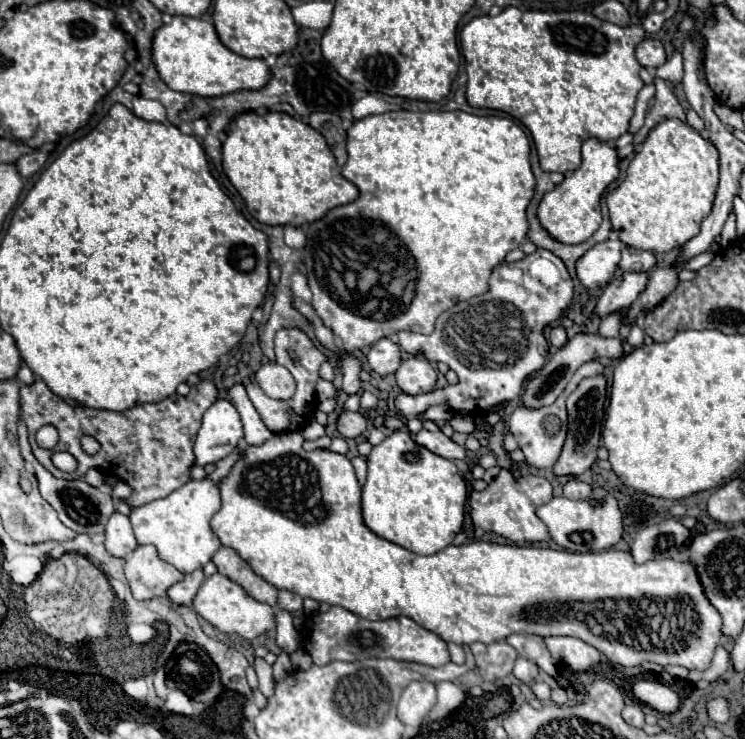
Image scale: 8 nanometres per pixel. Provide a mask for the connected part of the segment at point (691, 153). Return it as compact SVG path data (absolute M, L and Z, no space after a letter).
M665 119L649 133L629 163L625 181L607 195L611 225L629 247L653 253L675 251L699 233L701 221L713 209L717 181L719 157L715 145L681 119Z

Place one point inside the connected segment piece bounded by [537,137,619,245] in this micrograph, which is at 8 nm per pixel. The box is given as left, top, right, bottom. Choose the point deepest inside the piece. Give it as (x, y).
(571, 213)

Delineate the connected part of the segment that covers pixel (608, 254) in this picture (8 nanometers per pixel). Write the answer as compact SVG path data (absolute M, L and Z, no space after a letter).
M619 239L597 243L577 261L577 277L587 289L605 287L613 279L619 259L621 259Z

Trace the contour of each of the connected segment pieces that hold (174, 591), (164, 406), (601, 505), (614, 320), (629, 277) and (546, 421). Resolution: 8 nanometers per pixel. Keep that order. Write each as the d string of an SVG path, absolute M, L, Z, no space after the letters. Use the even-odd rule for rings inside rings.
M197 569L193 573L187 573L181 583L175 583L173 587L169 587L167 595L177 605L191 605L193 597L197 595L197 589L203 583L205 583L205 573L203 573L203 569Z
M35 377L31 385L21 385L21 417L29 429L29 443L33 449L33 455L49 473L55 477L65 479L81 479L87 469L99 469L103 475L117 477L119 481L125 481L133 493L125 503L129 507L147 505L149 501L167 497L173 489L179 489L191 479L191 467L195 463L193 453L193 441L197 437L197 431L201 427L203 413L217 401L217 385L211 379L203 379L197 385L191 387L189 395L173 395L167 397L161 403L147 403L141 407L127 409L127 413L115 413L115 411L103 411L103 409L89 409L81 405L67 405L61 397L49 391L49 387ZM53 425L59 431L59 441L51 451L67 451L77 459L77 469L73 473L63 473L57 467L51 465L51 451L45 453L35 441L35 433L45 427ZM91 435L101 443L101 449L95 455L89 455L81 447L81 437Z
M603 487L593 489L589 499L583 501L573 501L567 497L553 497L549 503L541 505L537 509L539 519L547 525L553 541L561 547L565 547L567 551L577 551L577 553L585 553L585 551L603 551L613 547L621 535L623 535L623 523L621 523L621 509L617 499ZM581 531L589 531L593 533L593 541L591 543L583 543L583 539L579 539Z
M617 313L601 319L601 327L599 333L603 337L619 337L619 327L621 327L621 317Z
M621 273L619 277L615 277L601 293L595 313L599 317L605 317L613 311L619 311L623 307L629 307L639 293L645 289L647 285L647 273Z
M589 361L585 365L581 365L577 369L577 373L573 375L573 379L569 381L567 389L563 391L563 395L549 407L543 409L525 409L525 407L517 407L515 413L509 417L509 431L515 435L515 439L519 441L519 449L525 453L525 461L531 463L533 467L553 467L557 463L557 457L561 455L563 443L565 443L565 433L567 433L567 411L565 411L565 399L575 391L575 387L581 383L581 379L585 377L593 377L603 373L603 365L599 365L597 361Z

